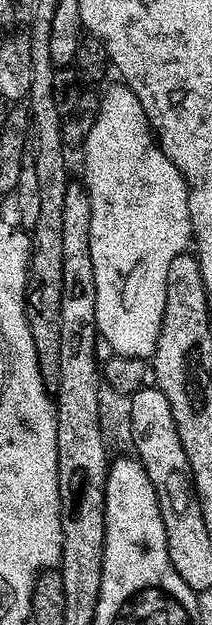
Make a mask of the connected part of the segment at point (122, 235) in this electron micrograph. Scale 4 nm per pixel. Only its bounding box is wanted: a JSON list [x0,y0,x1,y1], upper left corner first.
[84,91,192,360]

